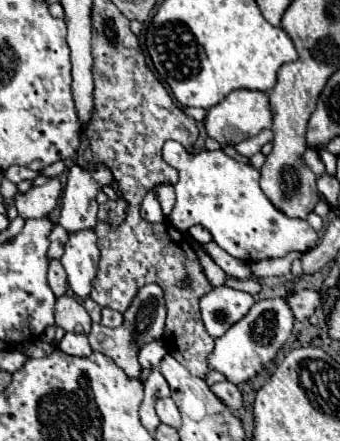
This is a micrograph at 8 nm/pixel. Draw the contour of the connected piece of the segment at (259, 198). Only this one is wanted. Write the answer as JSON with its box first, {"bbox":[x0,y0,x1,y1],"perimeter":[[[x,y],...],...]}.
{"bbox":[163,141,319,263],"perimeter":[[[165,141],[163,159],[179,171],[175,185],[177,203],[169,215],[169,221],[179,231],[187,233],[191,225],[199,223],[211,231],[213,241],[221,249],[245,263],[285,257],[291,251],[305,253],[317,245],[319,235],[307,221],[287,217],[267,199],[259,187],[261,175],[251,165],[235,161],[221,149],[187,153],[177,141]]]}

